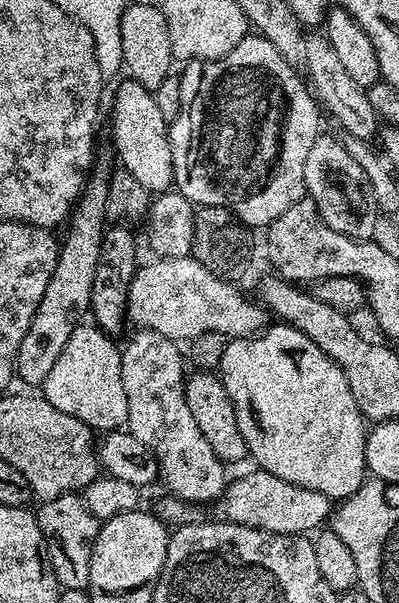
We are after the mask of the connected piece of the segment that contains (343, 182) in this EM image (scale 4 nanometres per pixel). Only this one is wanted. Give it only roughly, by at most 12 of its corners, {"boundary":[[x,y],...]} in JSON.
{"boundary":[[339,137],[314,140],[304,188],[322,220],[375,239],[370,180]]}

